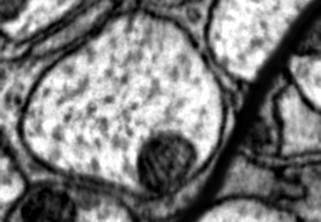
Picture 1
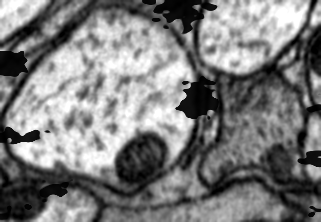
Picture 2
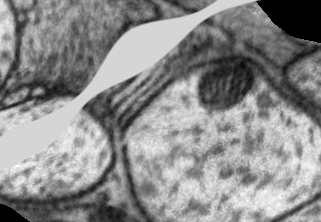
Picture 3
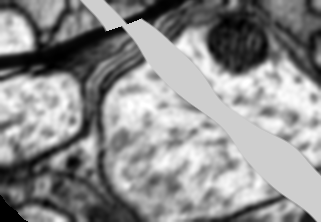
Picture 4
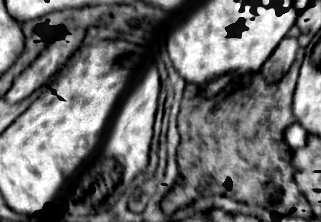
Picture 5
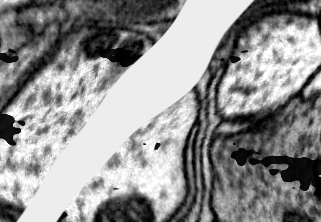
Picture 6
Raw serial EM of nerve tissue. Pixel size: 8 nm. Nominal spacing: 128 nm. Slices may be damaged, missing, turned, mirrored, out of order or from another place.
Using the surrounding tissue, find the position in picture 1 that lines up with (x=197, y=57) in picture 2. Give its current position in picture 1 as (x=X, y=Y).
(x=212, y=69)

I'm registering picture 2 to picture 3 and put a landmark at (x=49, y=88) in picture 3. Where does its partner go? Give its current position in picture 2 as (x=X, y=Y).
(x=268, y=79)

